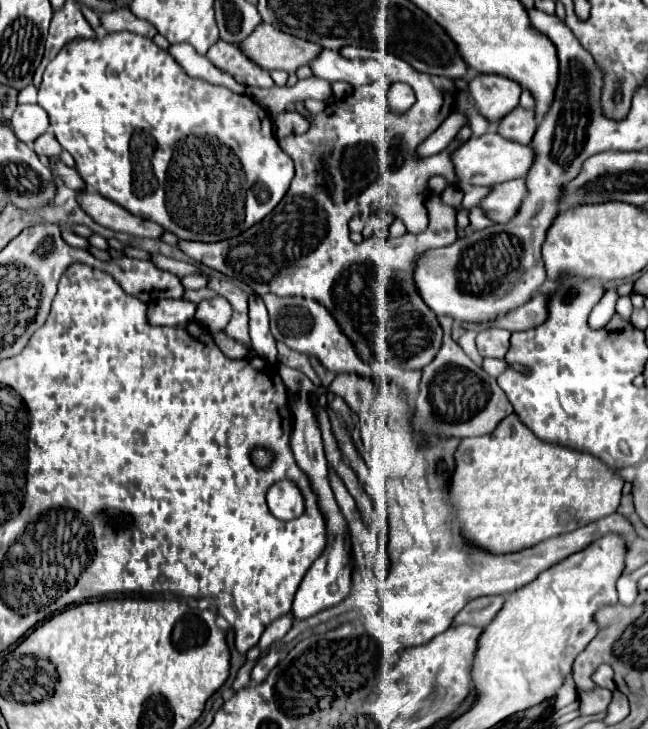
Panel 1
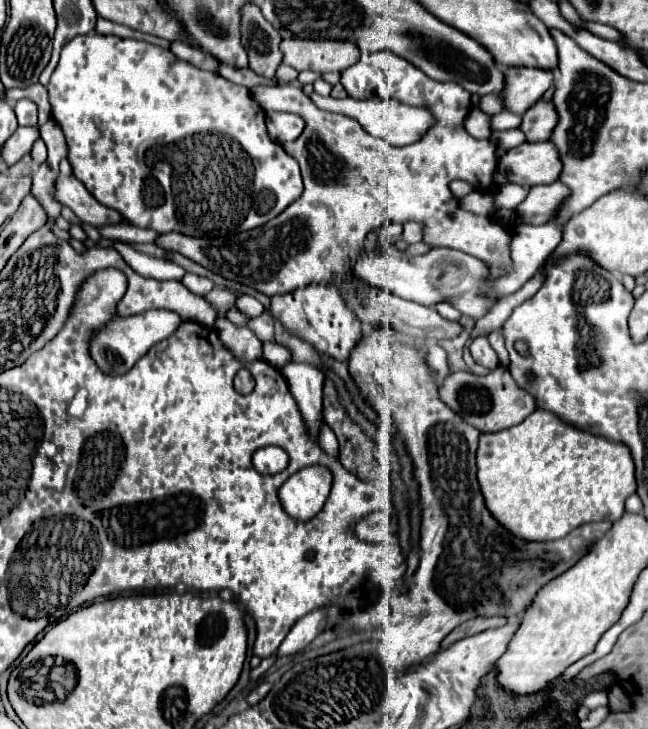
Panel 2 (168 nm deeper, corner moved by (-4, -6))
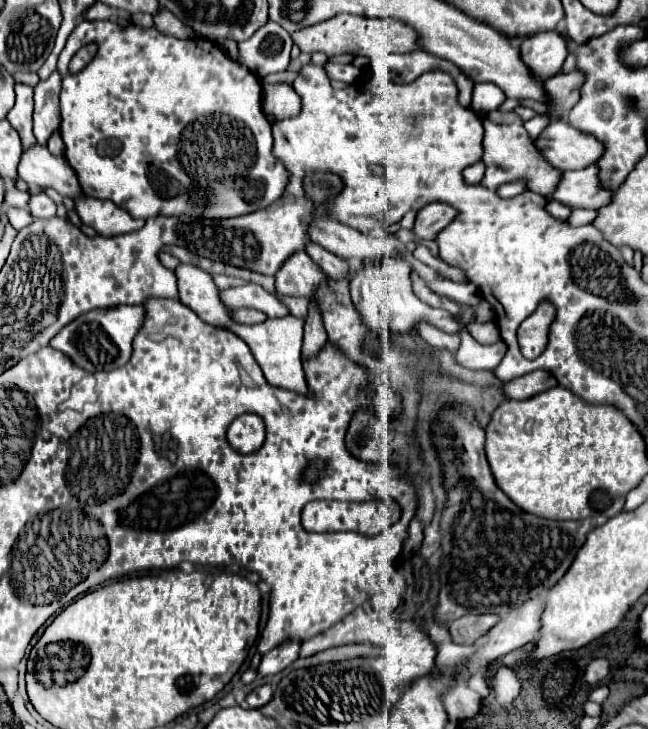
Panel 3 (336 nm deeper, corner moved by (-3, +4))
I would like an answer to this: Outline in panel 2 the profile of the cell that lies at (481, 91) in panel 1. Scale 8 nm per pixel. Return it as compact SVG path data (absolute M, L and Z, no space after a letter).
M506 67L504 69L504 89L502 105L506 111L524 115L524 111L534 105L542 93L554 83L554 75L542 69L528 67Z

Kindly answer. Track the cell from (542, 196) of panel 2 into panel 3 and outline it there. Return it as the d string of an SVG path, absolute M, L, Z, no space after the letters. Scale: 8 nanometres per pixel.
M589 165L581 171L567 171L563 173L557 191L553 193L555 201L561 201L573 209L601 209L603 205L611 203L615 191L605 189L599 179L599 167Z

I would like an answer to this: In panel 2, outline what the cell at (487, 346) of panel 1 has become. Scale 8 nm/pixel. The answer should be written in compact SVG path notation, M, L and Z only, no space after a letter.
M494 331L488 335L488 341L492 345L492 349L498 353L498 359L500 359L500 365L508 367L508 351L506 351L506 339L500 331Z

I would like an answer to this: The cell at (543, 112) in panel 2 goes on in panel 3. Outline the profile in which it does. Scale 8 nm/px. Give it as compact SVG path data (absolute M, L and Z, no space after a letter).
M579 69L571 73L557 73L545 81L547 93L551 93L551 105L557 113L569 111L581 97L579 89L585 83L585 75Z

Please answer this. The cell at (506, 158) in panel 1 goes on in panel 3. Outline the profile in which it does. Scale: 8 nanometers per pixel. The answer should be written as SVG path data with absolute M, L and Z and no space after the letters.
M563 119L553 121L535 143L545 159L561 171L593 165L605 153L605 147L597 137L571 127Z

